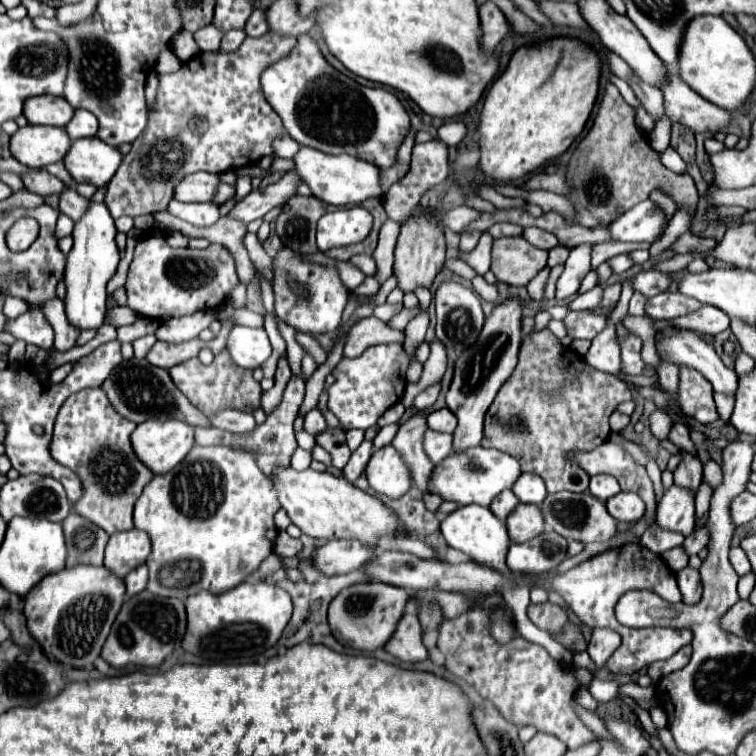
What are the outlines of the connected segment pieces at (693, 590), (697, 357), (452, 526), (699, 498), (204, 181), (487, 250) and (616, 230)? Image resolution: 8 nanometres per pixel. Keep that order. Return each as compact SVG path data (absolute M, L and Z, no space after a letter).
M682 569L676 573L678 579L678 587L682 591L682 603L686 605L694 605L698 603L698 599L702 599L702 583L700 575L696 569Z
M668 327L664 329L666 339L660 341L662 351L658 351L662 361L668 363L684 363L688 367L698 369L714 387L716 393L724 393L736 397L738 375L734 369L728 369L722 359L716 355L714 347L698 339L686 329Z
M464 505L460 509L456 509L454 513L450 513L442 523L440 523L440 531L446 539L446 543L466 555L470 555L474 561L488 565L492 569L498 567L498 571L506 573L506 551L510 545L508 533L506 533L506 525L502 521L498 521L494 517L494 513L488 507L482 505Z
M702 481L700 489L698 489L698 495L696 495L696 529L700 529L700 519L708 513L708 503L710 503L710 489L708 485Z
M192 173L186 175L186 179L178 181L178 187L174 187L174 199L176 201L190 201L190 203L200 203L200 201L210 201L218 185L218 177L212 173Z
M484 231L478 241L478 247L470 255L462 257L470 267L478 271L478 275L484 275L492 265L492 243L494 243L494 237L488 231Z
M648 199L638 203L624 215L620 215L614 223L610 223L608 231L614 241L630 241L630 243L652 243L656 241L664 223L662 211Z

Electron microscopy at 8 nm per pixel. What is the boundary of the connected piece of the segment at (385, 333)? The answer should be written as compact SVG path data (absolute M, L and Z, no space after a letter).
M368 317L352 325L348 331L348 341L344 347L344 357L358 357L364 353L366 347L374 343L404 343L404 333L386 327L384 321L376 317Z

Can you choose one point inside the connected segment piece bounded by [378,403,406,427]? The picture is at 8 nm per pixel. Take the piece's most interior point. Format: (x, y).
(393, 415)

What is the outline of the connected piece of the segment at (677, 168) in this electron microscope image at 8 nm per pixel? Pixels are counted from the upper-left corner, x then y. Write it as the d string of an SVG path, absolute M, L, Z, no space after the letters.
M668 147L668 149L664 149L664 151L660 153L660 157L662 157L662 163L664 163L668 169L672 169L674 173L682 173L682 171L684 171L684 161L682 161L682 157L676 153L676 149Z

